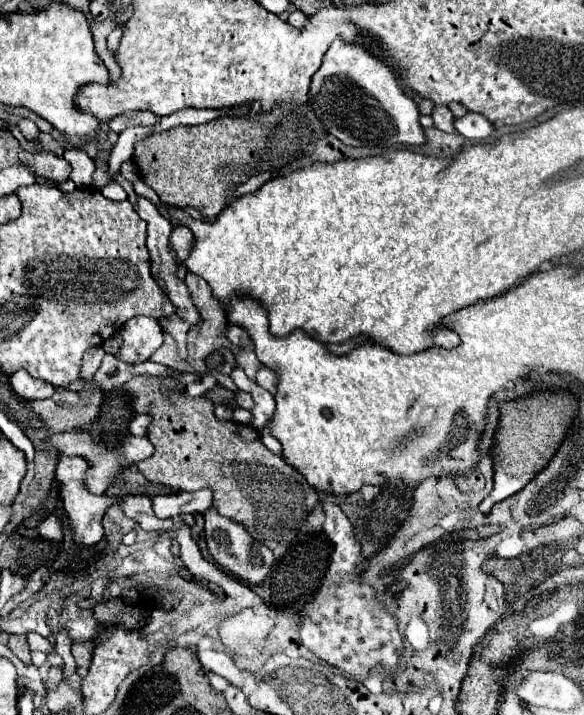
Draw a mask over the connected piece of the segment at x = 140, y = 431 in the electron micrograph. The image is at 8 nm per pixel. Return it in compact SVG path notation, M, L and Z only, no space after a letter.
M146 413L144 415L136 415L136 419L129 424L130 434L133 436L145 436L150 421L152 421L152 417L146 415Z

